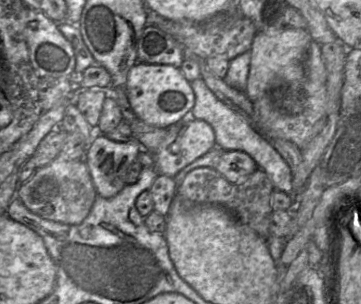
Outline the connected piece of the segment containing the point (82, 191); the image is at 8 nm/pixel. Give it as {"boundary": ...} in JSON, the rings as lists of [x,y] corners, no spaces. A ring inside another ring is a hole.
{"boundary":[[[56,157],[50,164],[36,169],[32,177],[18,186],[16,197],[32,213],[54,222],[78,225],[88,216],[97,192],[87,164],[82,160]]]}

